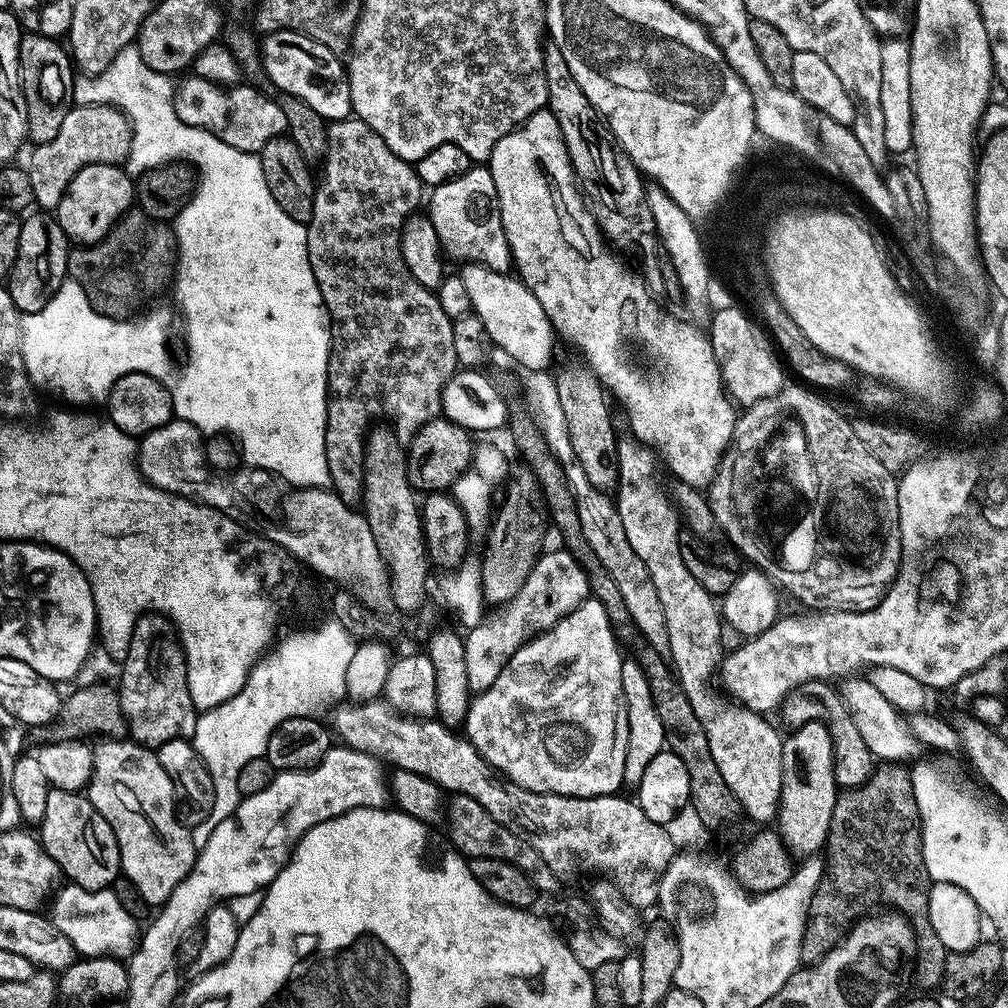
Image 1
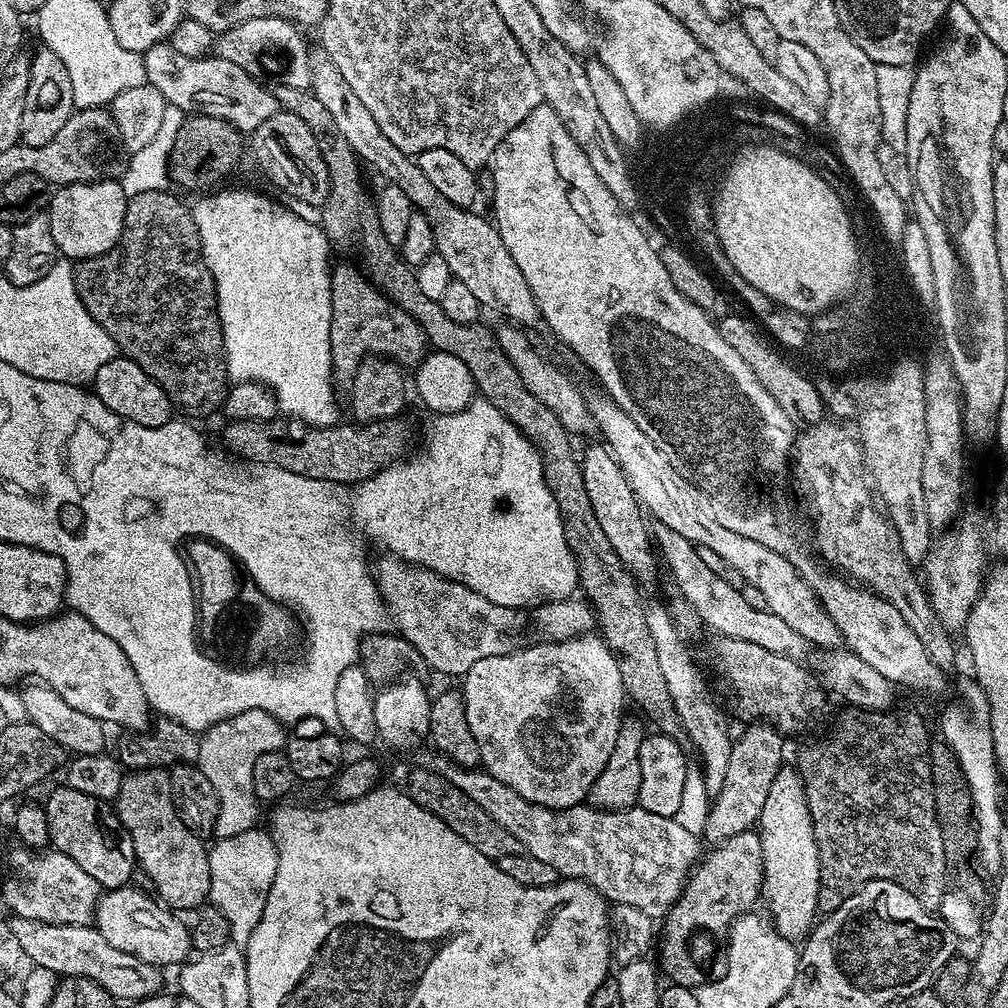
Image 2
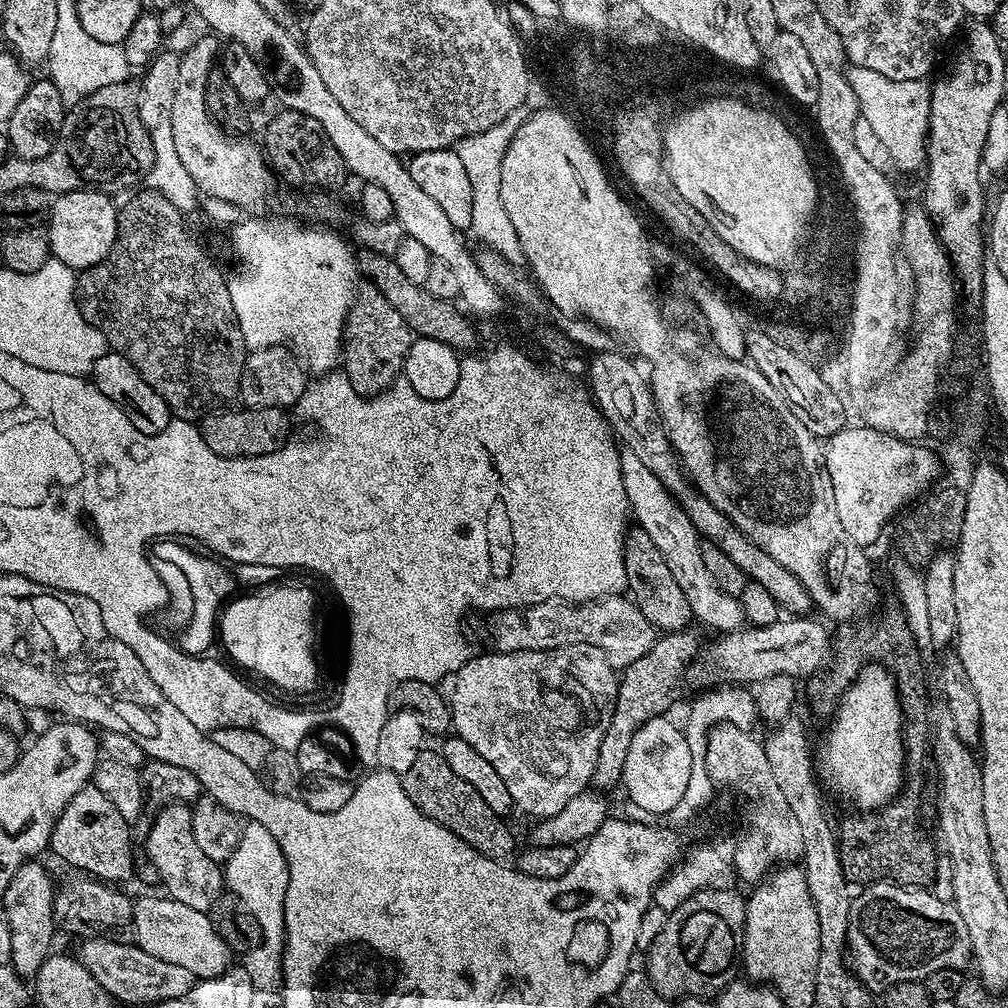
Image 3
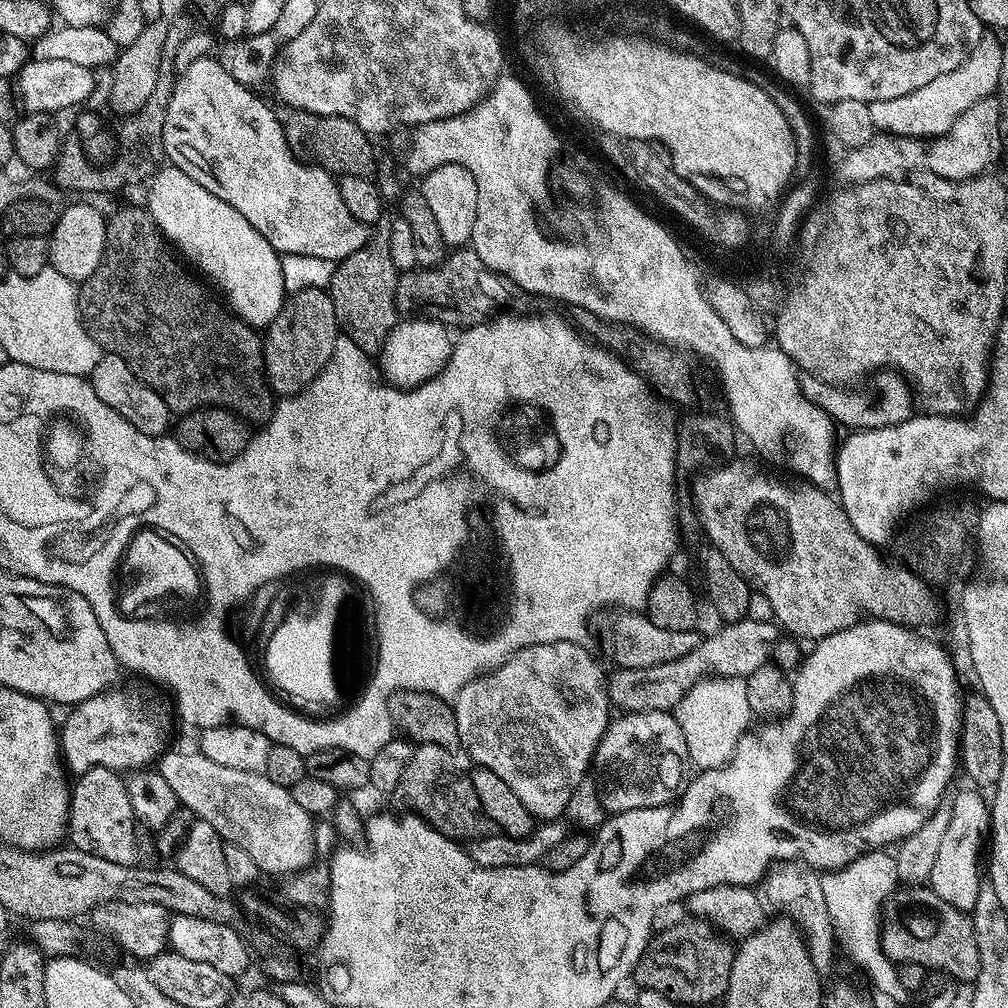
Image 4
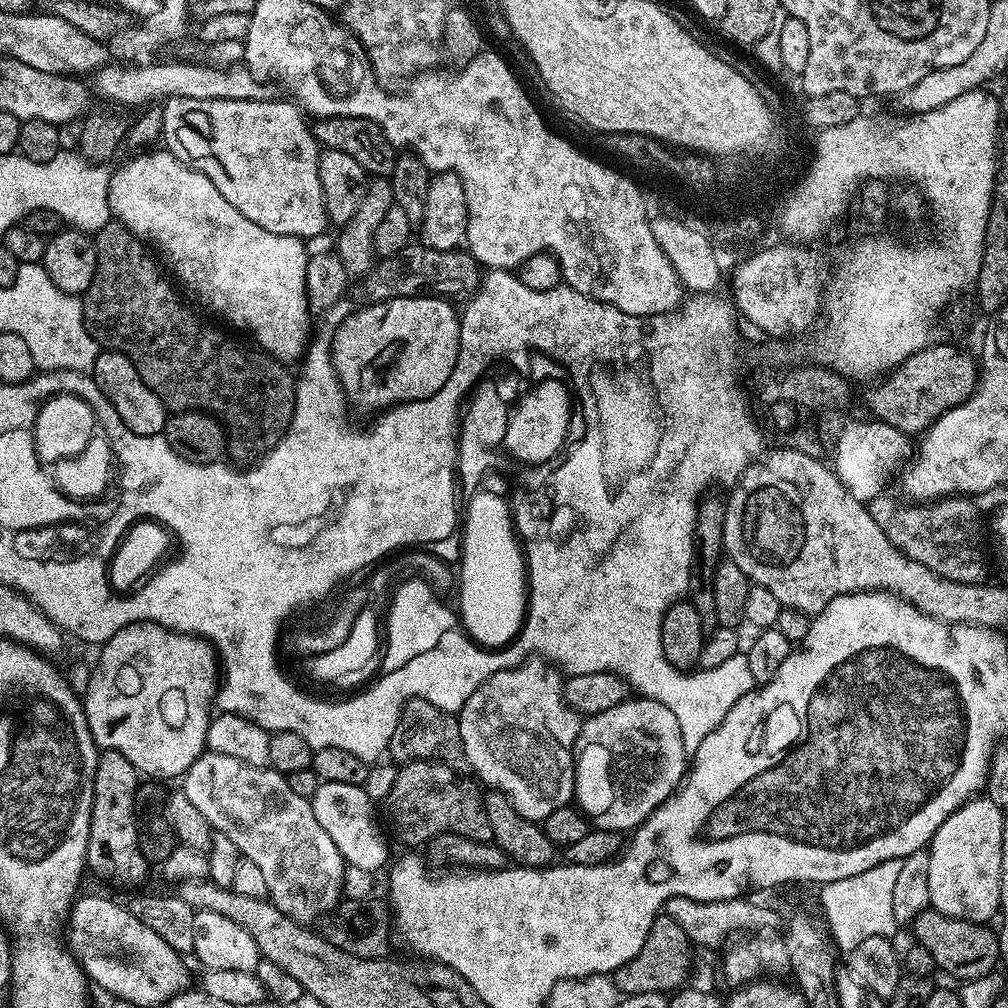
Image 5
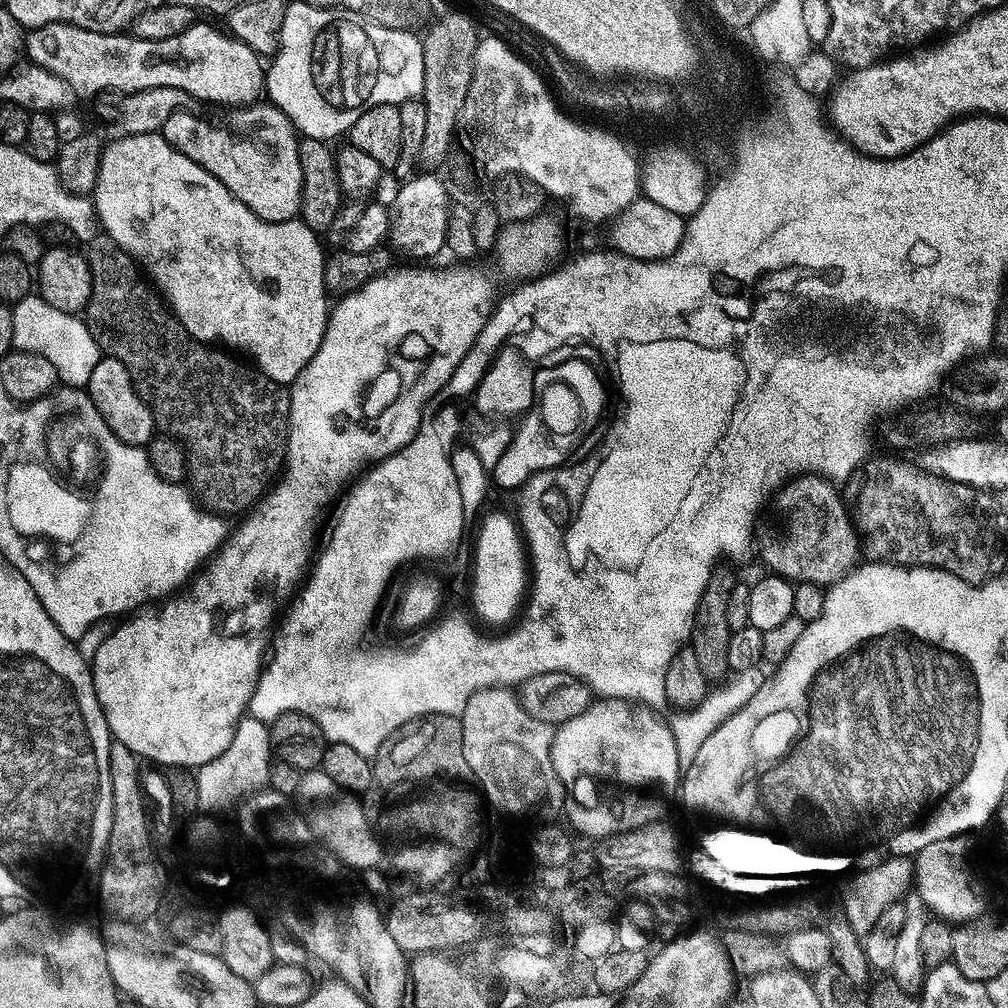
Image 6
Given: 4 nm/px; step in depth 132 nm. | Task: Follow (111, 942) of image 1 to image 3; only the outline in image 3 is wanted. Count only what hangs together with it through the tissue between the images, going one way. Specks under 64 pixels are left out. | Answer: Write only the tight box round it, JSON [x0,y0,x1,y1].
[130,894,230,980]

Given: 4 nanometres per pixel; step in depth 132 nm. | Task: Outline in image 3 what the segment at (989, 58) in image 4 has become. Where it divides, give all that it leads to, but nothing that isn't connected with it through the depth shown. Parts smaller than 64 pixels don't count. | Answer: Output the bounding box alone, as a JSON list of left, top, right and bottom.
[847,66,932,172]

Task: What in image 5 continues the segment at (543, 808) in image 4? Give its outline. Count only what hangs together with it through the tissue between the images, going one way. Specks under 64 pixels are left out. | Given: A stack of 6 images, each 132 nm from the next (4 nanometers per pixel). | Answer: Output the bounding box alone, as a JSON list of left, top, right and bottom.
[458,658,582,822]

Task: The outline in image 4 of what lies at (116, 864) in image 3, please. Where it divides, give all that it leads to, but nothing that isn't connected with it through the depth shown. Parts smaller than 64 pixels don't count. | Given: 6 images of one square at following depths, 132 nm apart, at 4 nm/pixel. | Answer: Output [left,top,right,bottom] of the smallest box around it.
[66,766,138,866]

